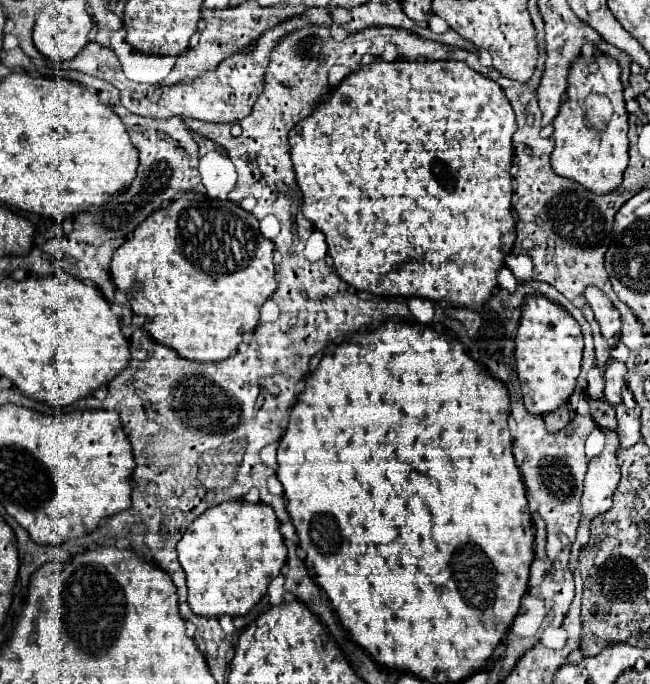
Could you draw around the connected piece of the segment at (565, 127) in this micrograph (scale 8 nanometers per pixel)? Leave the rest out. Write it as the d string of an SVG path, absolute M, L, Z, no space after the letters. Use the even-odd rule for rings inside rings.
M600 54L596 56L598 70L592 74L588 70L586 60L580 56L570 68L568 74L568 88L566 88L566 98L560 104L560 110L552 122L554 126L554 140L556 148L550 156L552 168L558 176L570 178L588 190L596 194L608 194L616 190L622 184L624 170L628 166L628 112L624 106L624 96L622 96L622 82L620 82L620 66L614 62L614 58ZM590 92L602 94L610 100L612 104L612 118L606 122L604 130L592 130L592 126L586 124L586 114L582 110L584 100Z

